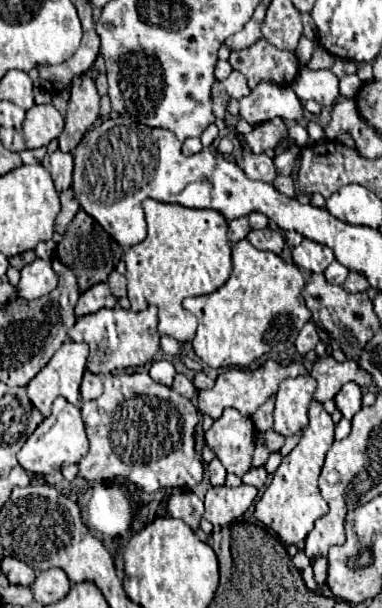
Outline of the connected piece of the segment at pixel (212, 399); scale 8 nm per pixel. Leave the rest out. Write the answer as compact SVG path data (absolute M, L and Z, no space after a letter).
M268 359L258 369L228 369L226 373L218 375L212 389L206 389L206 391L198 393L198 411L202 415L210 415L212 419L218 419L226 407L234 407L242 415L250 417L250 415L254 415L254 411L262 403L266 403L270 399L272 393L278 391L278 385L280 385L282 379L298 377L298 375L306 375L306 373L308 373L308 369L302 363L292 363L288 367L282 367L280 363L276 363L272 359Z

